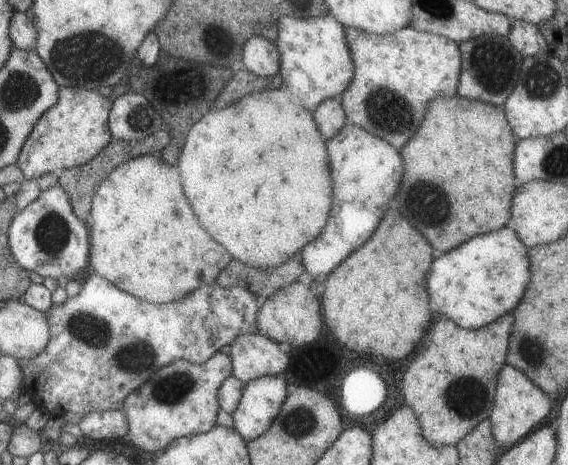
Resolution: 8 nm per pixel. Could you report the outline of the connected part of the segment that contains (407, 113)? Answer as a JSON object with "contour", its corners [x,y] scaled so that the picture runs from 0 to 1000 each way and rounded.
{"contour":[[[724,56],[674,75],[646,71],[620,58],[609,58],[607,71],[623,135],[623,168],[599,206],[611,258],[687,305],[690,314],[708,318],[715,305],[722,305],[722,297],[743,267],[757,215],[764,215],[768,206],[803,206],[813,155],[808,92],[775,75],[734,67]]]}

